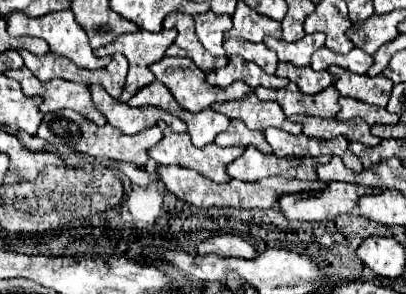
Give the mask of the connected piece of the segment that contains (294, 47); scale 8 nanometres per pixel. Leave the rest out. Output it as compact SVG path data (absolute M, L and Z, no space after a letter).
M307 34L305 38L297 40L297 42L285 42L285 40L277 40L277 38L265 38L263 44L271 50L277 52L279 60L283 62L291 62L293 66L309 66L311 54L315 50L319 50L323 46L325 38L323 34Z

